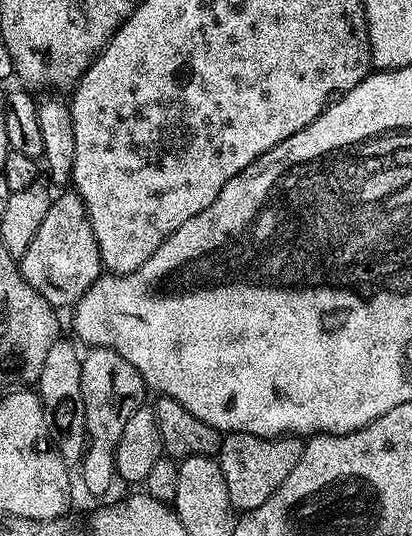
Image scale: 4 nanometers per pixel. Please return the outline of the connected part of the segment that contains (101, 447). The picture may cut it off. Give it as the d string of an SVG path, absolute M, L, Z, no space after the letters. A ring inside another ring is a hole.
M93 347L90 350L90 355L87 354L81 360L81 380L83 381L83 405L85 406L85 434L88 439L87 446L85 448L85 458L81 461L81 466L79 468L79 476L85 482L85 487L90 496L93 497L103 497L104 494L110 489L112 483L115 483L115 474L117 466L115 465L115 453L117 452L117 442L119 437L123 437L123 428L127 425L127 417L131 417L131 413L135 413L135 409L139 409L145 402L145 394L147 394L147 388L145 386L145 381L140 373L137 372L135 365L128 362L124 357L117 351L111 350L109 347Z

